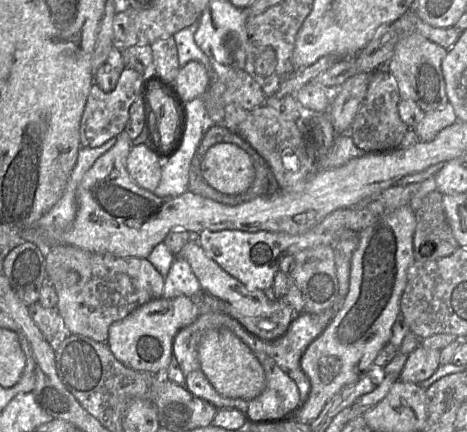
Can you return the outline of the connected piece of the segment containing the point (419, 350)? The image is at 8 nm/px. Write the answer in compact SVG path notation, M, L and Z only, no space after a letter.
M419 344L407 356L399 380L419 384L430 378L440 366L440 352L440 350L425 348Z

